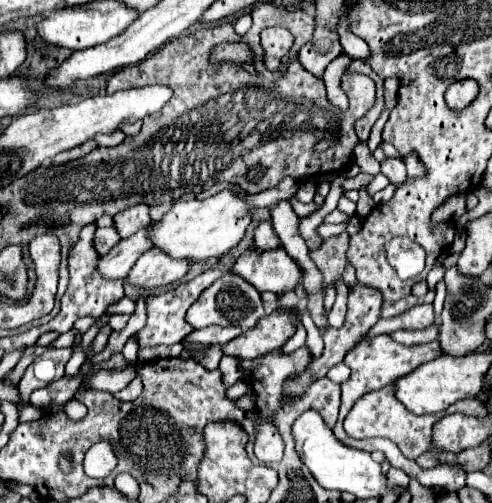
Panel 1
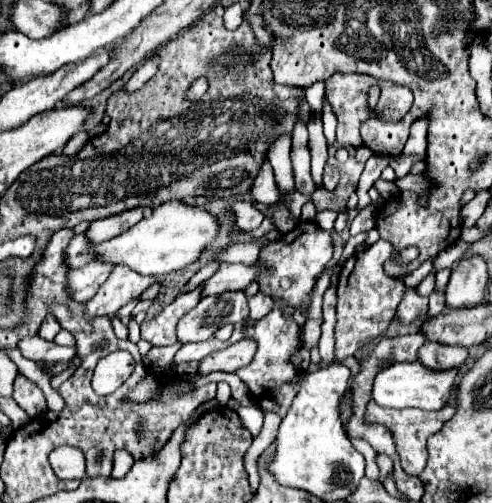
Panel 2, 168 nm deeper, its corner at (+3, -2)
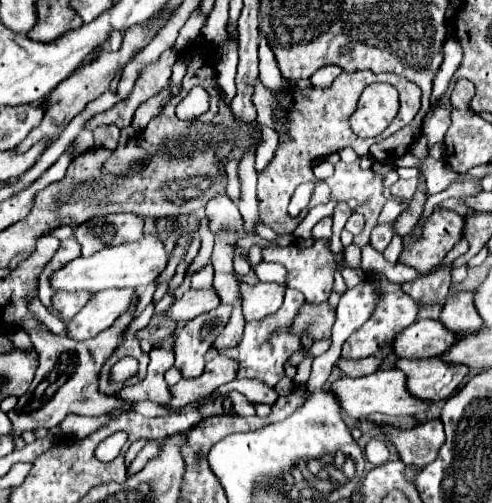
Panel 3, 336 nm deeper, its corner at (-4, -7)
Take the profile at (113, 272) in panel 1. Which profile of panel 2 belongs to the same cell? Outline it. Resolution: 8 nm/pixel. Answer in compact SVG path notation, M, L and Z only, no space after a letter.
M89 262L79 270L69 270L69 292L77 302L87 302L99 290L99 286L113 272L113 264L109 262Z

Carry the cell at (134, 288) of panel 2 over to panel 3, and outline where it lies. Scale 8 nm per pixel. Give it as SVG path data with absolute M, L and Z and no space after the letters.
M108 289L92 295L92 299L66 323L66 337L86 341L108 329L132 301L132 289Z

